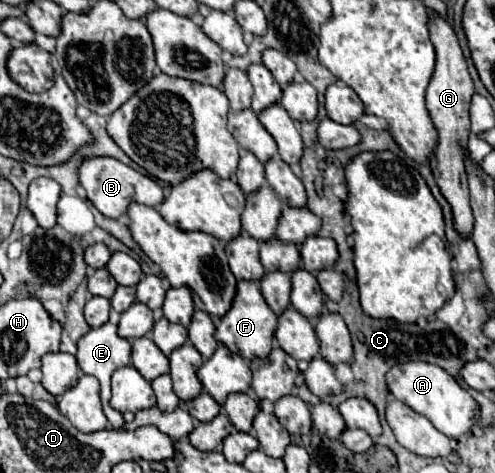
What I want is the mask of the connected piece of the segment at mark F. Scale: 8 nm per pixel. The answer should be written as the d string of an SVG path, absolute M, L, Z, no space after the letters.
M238 281L238 293L234 299L232 309L216 321L216 341L224 343L232 353L240 355L246 361L256 357L266 359L274 347L274 331L278 327L276 313L266 305L260 285L256 281Z

